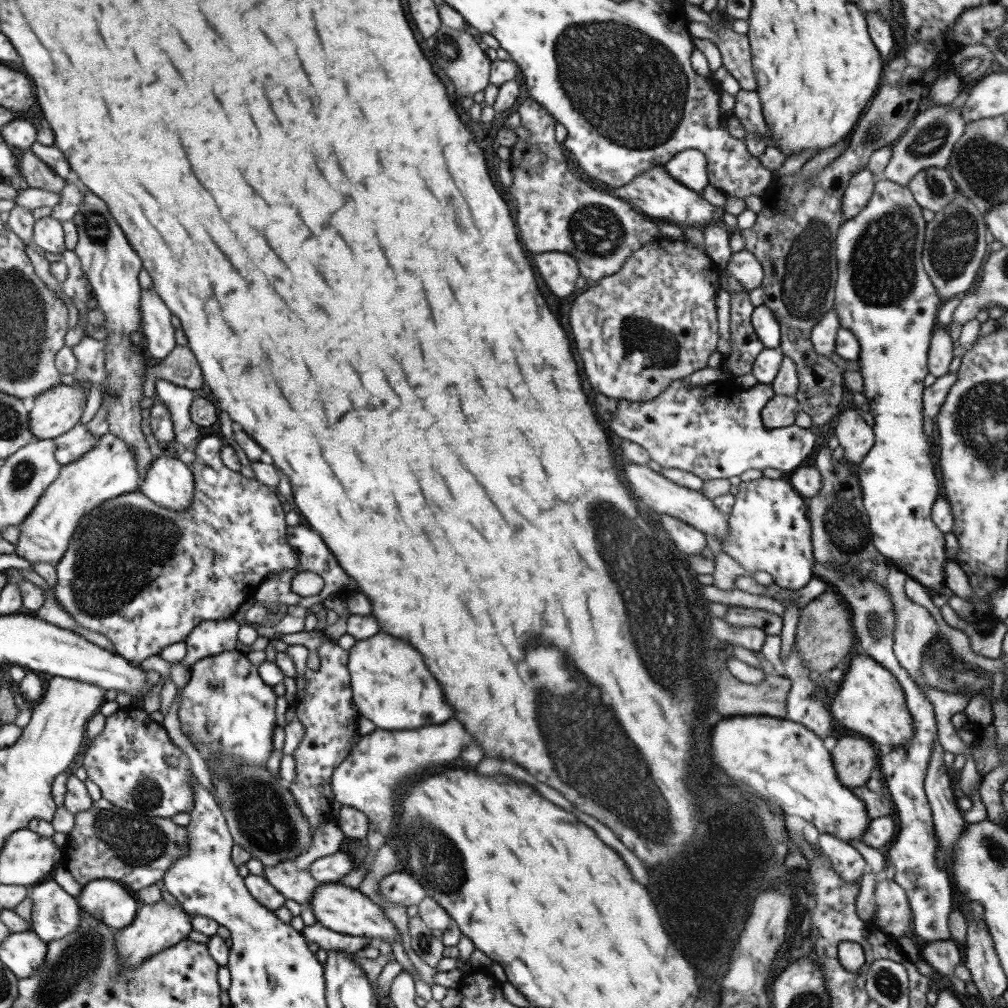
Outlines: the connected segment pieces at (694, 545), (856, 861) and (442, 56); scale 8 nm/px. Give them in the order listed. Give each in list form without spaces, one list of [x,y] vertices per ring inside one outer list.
[[[658,514],[658,517],[663,530],[669,534],[669,538],[681,553],[689,557],[702,554],[706,546],[705,535],[702,532],[667,514]]]
[[[819,834],[818,841],[818,848],[829,859],[833,872],[839,874],[843,882],[859,885],[868,866],[857,850],[831,834]]]
[[[441,25],[437,32],[427,38],[425,42],[425,52],[427,58],[445,73],[449,78],[457,95],[460,97],[472,96],[479,91],[483,91],[489,83],[489,68],[491,61],[481,48],[473,36],[463,29],[453,29],[445,25]]]

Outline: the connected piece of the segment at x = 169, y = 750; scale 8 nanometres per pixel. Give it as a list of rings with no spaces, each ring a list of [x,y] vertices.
[[[133,707],[119,708],[105,717],[103,729],[88,743],[81,764],[86,778],[99,787],[101,798],[116,807],[164,819],[181,812],[188,813],[193,808],[193,789],[189,781],[187,756],[169,739],[161,723],[151,720],[143,710]]]

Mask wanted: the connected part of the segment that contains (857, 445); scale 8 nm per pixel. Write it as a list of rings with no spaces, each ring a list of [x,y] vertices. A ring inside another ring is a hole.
[[[855,408],[837,413],[837,424],[833,428],[838,445],[843,448],[842,464],[847,470],[854,468],[873,446],[872,428],[857,414]]]

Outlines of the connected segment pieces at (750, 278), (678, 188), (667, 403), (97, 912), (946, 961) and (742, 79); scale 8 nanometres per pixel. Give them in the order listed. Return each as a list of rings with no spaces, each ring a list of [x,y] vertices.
[[[747,249],[732,251],[722,272],[735,278],[737,283],[743,285],[744,290],[750,291],[760,286],[763,273],[759,261]]]
[[[653,165],[647,171],[641,172],[630,183],[617,188],[615,194],[617,198],[627,201],[634,209],[641,210],[640,214],[647,214],[646,218],[653,216],[653,218],[677,222],[677,225],[705,226],[705,224],[720,221],[722,216],[721,210],[711,206],[700,196],[700,193],[693,192],[690,188],[685,188],[681,183],[672,179],[663,165]]]
[[[687,379],[673,380],[673,382],[671,382],[667,388],[663,389],[663,392],[660,392],[659,396],[655,396],[653,400],[647,400],[647,402],[635,402],[631,400],[617,399],[616,414],[609,420],[609,428],[617,434],[617,438],[634,442],[641,446],[641,448],[644,448],[647,451],[648,457],[653,460],[653,462],[657,462],[662,468],[678,468],[679,470],[695,474],[695,476],[701,478],[701,480],[727,479],[731,478],[731,476],[739,476],[741,472],[745,472],[745,470],[763,470],[765,468],[773,468],[788,475],[799,467],[801,460],[813,450],[813,446],[815,446],[815,435],[811,430],[797,427],[794,424],[783,426],[781,428],[765,428],[761,422],[760,414],[761,410],[763,410],[763,406],[771,400],[771,396],[773,395],[774,392],[770,384],[755,383],[748,389],[734,389],[726,392],[721,381],[706,385],[690,386],[687,384]]]
[[[111,879],[91,880],[82,885],[77,904],[80,910],[97,917],[113,930],[131,924],[141,905],[133,892]]]
[[[951,938],[947,940],[935,940],[935,942],[925,943],[919,949],[919,958],[929,964],[935,970],[952,982],[956,992],[963,992],[964,982],[953,976],[954,966],[963,959],[962,948]]]
[[[715,20],[711,26],[703,22],[688,21],[687,32],[691,38],[709,40],[720,52],[721,65],[745,91],[755,91],[756,83],[752,74],[750,46],[746,34],[738,34],[721,26]]]

